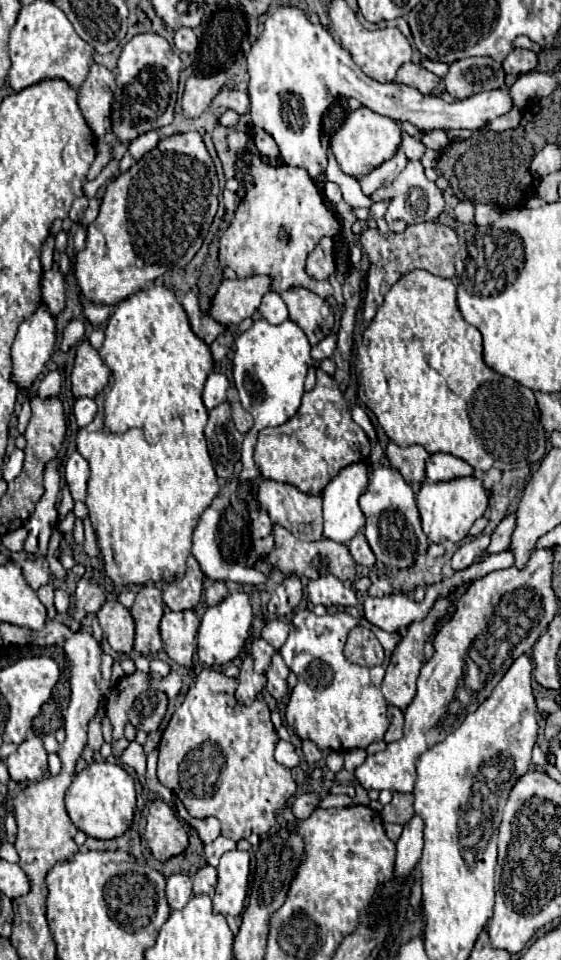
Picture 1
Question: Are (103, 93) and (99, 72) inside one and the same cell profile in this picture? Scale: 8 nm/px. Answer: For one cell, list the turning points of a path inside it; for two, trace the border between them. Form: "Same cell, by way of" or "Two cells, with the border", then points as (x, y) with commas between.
Same cell, by way of (100, 82)

